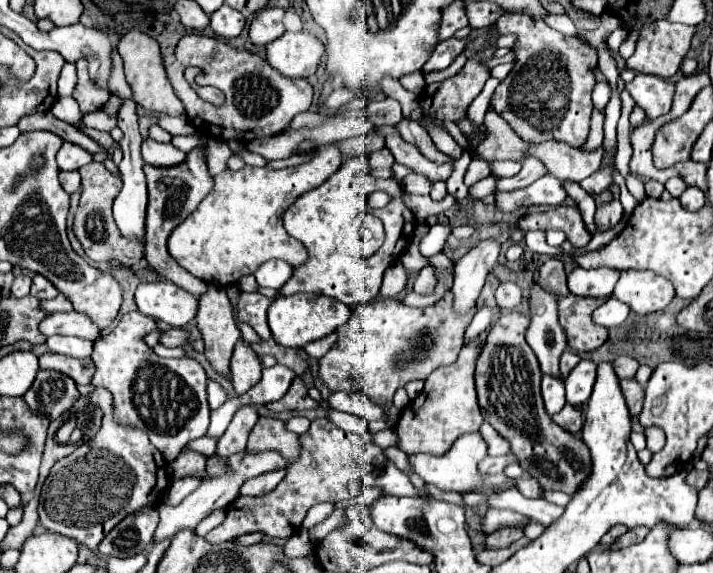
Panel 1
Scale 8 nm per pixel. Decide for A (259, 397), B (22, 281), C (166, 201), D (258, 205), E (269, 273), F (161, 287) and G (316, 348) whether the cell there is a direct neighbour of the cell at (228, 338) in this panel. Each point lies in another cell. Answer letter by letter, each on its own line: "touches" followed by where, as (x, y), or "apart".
A: apart
B: apart
C: touches (204, 290)
D: touches (216, 283)
E: apart
F: touches (197, 308)
G: apart

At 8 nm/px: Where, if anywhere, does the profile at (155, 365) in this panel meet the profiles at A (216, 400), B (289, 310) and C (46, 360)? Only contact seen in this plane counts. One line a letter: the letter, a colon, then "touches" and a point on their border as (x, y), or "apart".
A: touches (206, 396)
B: apart
C: touches (94, 368)

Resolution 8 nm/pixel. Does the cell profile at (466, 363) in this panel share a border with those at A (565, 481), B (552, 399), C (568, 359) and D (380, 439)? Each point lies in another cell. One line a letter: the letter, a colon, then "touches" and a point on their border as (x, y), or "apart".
A: touches (475, 382)
B: apart
C: apart
D: touches (397, 437)

